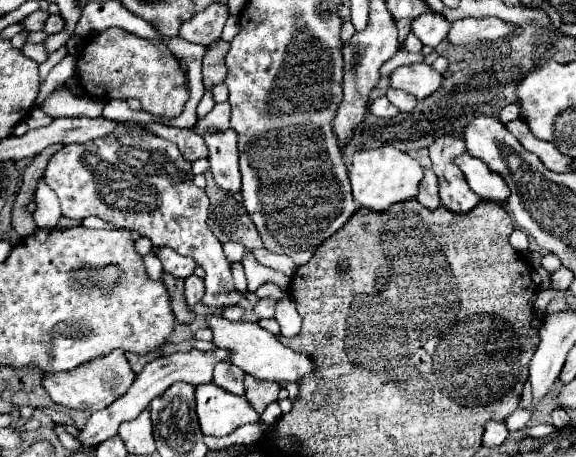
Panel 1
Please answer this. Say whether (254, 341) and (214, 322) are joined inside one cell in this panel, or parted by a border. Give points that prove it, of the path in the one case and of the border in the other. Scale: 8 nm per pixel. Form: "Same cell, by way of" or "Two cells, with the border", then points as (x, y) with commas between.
Same cell, by way of (235, 334)

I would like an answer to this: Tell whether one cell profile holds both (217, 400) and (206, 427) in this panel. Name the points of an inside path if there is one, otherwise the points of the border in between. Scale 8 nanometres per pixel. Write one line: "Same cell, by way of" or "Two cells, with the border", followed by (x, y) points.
Same cell, by way of (218, 418)

